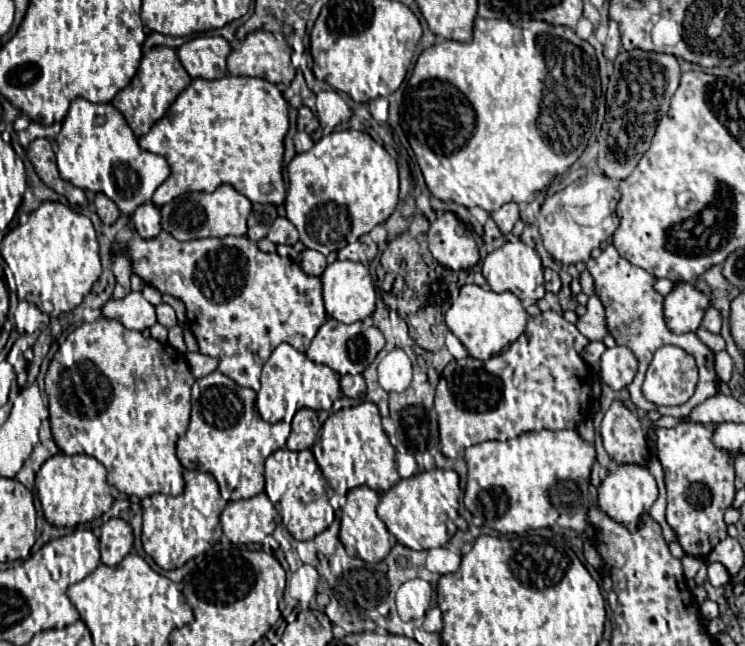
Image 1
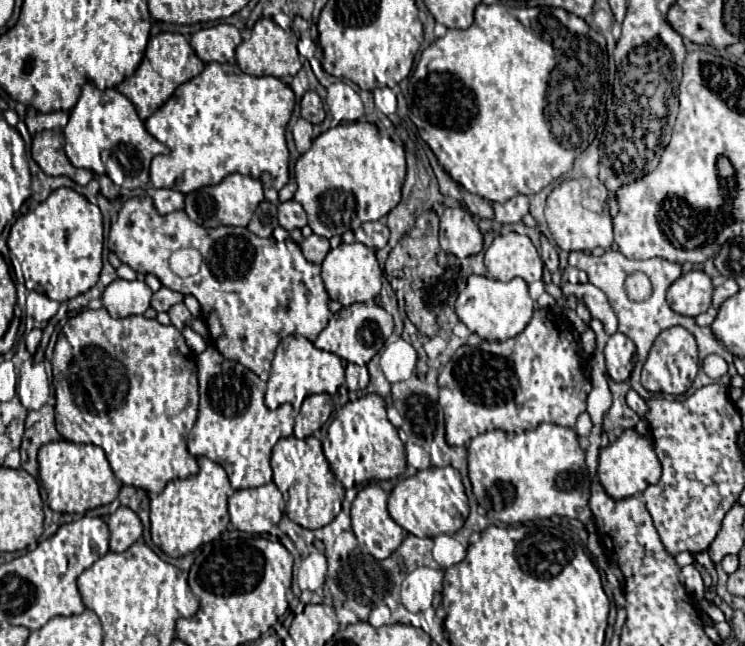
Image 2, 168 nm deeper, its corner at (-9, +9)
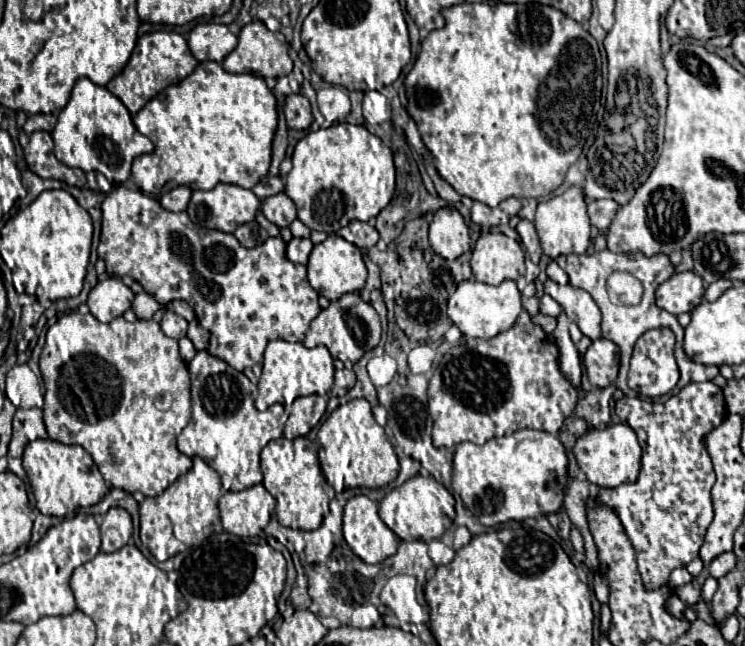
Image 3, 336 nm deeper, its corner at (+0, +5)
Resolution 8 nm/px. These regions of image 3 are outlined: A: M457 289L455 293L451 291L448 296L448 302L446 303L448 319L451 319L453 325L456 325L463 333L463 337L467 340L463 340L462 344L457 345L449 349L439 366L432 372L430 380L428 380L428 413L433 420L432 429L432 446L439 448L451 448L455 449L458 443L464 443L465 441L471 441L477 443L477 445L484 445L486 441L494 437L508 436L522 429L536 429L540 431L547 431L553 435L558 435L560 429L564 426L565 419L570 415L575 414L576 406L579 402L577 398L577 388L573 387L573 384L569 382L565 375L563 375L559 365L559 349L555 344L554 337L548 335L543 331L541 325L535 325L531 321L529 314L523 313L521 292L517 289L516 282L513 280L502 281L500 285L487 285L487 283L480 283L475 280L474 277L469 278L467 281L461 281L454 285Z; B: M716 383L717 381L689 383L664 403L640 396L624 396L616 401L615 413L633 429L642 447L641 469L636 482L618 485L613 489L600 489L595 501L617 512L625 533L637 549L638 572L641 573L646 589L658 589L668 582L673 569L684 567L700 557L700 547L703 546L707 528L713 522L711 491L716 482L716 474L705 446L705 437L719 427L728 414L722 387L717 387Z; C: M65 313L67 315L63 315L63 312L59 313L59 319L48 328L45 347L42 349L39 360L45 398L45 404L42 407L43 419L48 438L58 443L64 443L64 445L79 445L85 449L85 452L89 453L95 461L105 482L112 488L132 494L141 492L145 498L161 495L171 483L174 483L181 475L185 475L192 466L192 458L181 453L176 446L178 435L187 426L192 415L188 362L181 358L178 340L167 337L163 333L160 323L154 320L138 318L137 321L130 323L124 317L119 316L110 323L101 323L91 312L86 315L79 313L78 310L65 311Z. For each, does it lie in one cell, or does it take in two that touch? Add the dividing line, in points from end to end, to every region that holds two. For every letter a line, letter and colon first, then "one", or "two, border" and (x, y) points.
A: two, border (523, 314), (507, 330), (498, 332), (489, 338), (476, 337), (467, 340)
B: one
C: one

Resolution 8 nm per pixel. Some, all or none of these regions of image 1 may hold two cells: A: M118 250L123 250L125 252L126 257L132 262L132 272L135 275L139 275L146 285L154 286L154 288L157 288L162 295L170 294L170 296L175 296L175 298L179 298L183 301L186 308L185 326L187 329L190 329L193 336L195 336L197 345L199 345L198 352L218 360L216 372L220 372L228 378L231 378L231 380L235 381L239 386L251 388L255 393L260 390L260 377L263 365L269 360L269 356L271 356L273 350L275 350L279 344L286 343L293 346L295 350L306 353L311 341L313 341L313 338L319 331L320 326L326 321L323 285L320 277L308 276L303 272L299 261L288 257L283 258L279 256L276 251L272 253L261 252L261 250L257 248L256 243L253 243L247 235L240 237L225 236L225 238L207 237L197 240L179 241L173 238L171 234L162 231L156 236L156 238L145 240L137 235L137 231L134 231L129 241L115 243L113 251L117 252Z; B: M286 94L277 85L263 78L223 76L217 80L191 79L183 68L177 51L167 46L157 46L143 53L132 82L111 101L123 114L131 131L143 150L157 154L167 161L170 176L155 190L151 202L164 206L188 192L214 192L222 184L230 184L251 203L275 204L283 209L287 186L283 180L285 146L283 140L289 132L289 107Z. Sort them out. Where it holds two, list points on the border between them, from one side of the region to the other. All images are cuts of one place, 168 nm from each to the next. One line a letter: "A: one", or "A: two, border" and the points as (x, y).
A: one
B: two, border (192, 79), (176, 96), (164, 115), (147, 133), (138, 139)

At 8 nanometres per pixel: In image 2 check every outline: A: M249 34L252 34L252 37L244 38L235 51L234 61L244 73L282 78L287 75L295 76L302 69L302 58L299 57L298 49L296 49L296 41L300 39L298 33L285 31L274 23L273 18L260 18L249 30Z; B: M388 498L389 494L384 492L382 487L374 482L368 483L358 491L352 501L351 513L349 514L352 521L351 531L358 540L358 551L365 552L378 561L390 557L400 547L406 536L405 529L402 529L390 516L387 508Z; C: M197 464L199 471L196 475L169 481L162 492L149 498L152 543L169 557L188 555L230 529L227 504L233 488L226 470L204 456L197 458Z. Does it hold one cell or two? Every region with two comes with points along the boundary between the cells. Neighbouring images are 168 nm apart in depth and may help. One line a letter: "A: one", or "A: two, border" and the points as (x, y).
A: one
B: one
C: one

